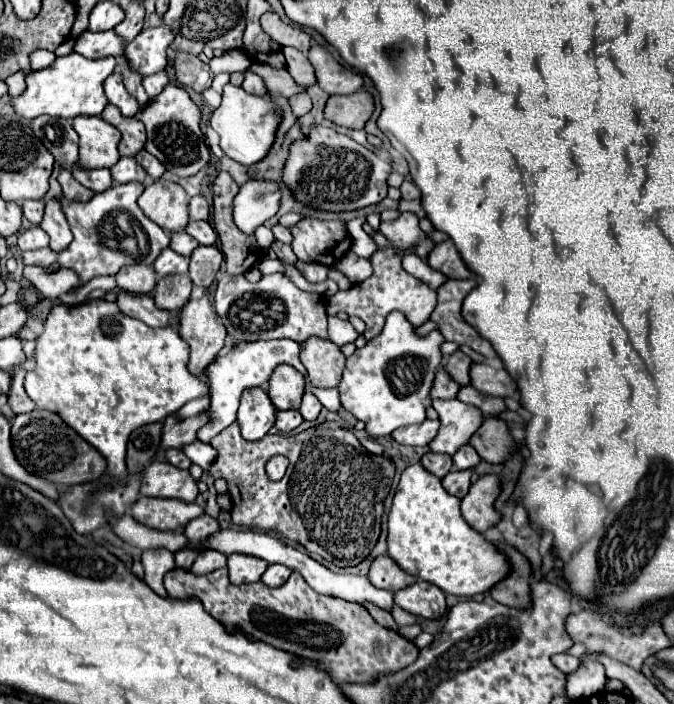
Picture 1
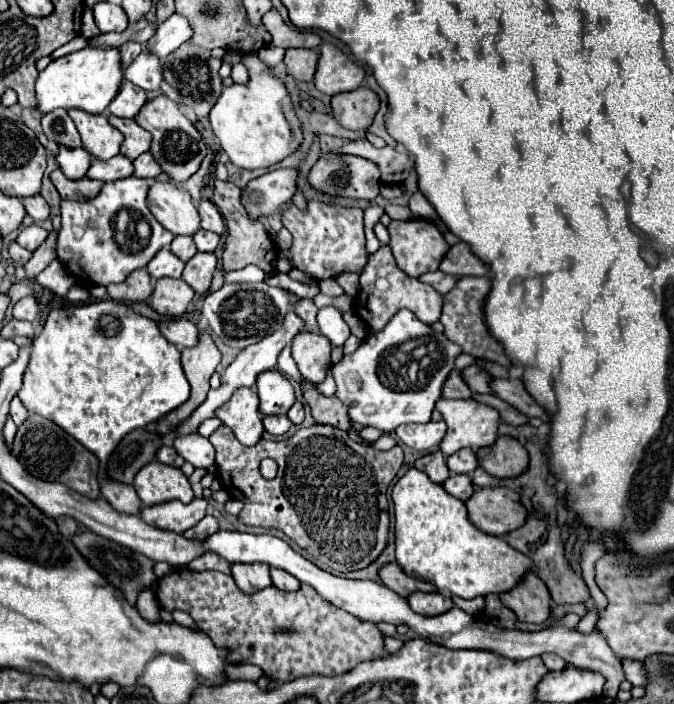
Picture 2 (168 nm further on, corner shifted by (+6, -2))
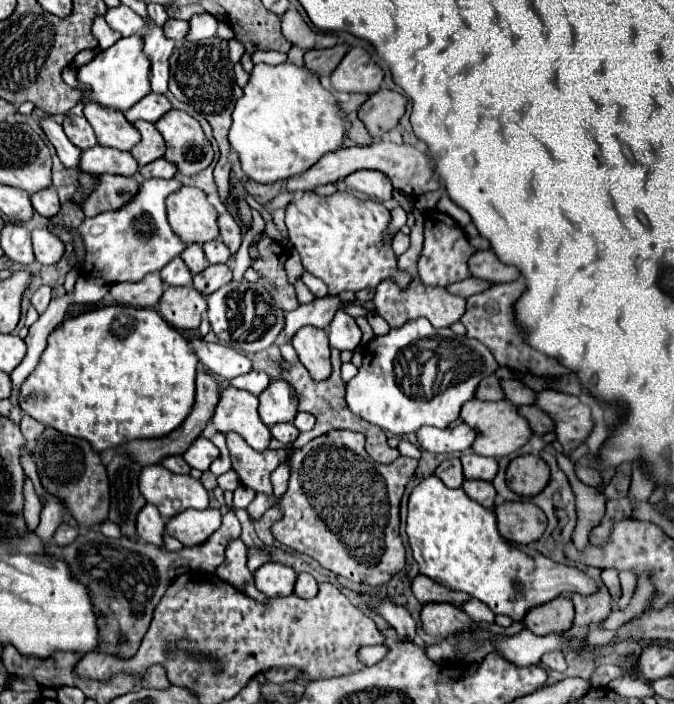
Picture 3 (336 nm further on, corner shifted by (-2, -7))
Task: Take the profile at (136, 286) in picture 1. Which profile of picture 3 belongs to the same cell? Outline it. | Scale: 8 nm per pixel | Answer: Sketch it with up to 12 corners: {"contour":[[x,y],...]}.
{"contour":[[159,273],[139,283],[115,283],[119,305],[155,307],[165,291]]}

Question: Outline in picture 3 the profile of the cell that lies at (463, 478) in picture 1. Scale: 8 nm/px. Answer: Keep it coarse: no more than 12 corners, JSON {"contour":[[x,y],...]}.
{"contour":[[465,481],[461,489],[479,505],[493,509],[495,489],[489,481]]}

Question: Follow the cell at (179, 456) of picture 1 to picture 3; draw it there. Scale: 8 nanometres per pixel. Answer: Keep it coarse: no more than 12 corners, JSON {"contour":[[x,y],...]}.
{"contour":[[169,455],[161,465],[173,473],[189,473],[181,455]]}

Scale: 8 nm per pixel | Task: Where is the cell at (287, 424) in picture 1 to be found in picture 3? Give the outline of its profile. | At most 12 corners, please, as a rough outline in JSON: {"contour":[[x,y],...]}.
{"contour":[[289,423],[271,427],[271,435],[289,445],[299,437],[299,429]]}

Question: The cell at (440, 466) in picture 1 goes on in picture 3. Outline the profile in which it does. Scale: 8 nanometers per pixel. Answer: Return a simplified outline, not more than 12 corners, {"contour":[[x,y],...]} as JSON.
{"contour":[[455,457],[439,463],[435,477],[447,487],[465,481],[461,463]]}

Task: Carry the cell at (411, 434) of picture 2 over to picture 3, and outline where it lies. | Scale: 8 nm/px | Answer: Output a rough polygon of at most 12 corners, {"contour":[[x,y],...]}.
{"contour":[[465,423],[421,427],[417,445],[429,453],[467,451],[475,431]]}

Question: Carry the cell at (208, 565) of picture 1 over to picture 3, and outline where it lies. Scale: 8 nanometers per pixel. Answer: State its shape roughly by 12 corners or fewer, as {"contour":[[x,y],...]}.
{"contour":[[241,539],[227,545],[215,575],[258,601],[269,599],[255,589]]}

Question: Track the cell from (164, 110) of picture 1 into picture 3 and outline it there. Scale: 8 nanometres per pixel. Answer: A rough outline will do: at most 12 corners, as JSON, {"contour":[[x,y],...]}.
{"contour":[[171,109],[155,123],[179,173],[211,165],[211,143],[191,115]]}

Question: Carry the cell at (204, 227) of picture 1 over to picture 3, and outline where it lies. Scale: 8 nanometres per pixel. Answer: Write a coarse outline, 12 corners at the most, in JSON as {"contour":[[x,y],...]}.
{"contour":[[221,239],[203,245],[209,263],[227,263],[231,251]]}

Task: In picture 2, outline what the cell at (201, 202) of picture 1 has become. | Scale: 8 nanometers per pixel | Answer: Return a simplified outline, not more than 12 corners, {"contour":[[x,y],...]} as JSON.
{"contour":[[211,200],[199,204],[201,228],[225,234],[227,226]]}

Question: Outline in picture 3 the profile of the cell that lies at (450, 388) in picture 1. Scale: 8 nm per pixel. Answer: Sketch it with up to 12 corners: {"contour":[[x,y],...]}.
{"contour":[[495,375],[485,377],[475,399],[499,401],[499,379]]}

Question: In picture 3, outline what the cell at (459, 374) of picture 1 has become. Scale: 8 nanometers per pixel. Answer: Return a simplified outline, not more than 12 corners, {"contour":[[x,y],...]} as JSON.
{"contour":[[501,379],[505,401],[531,405],[535,393],[517,379]]}

